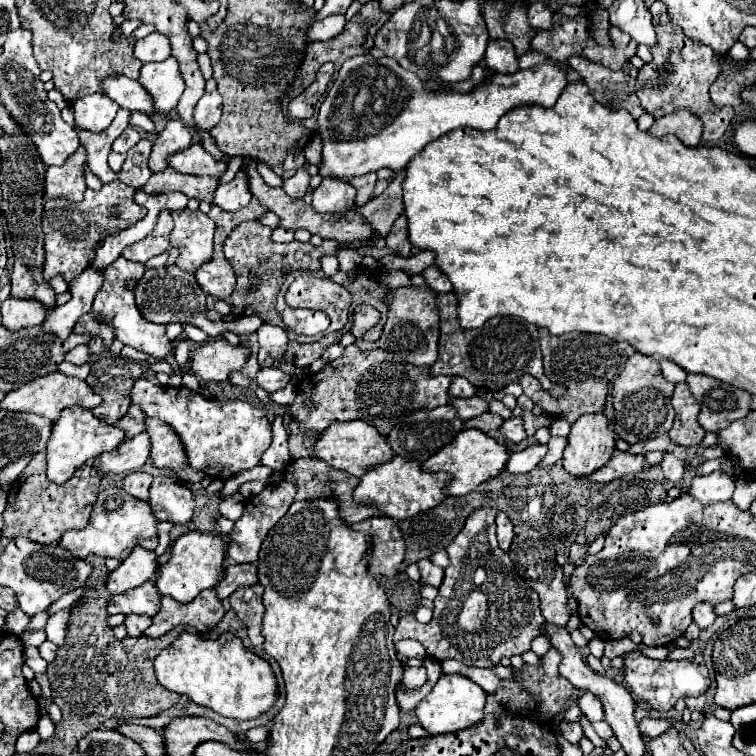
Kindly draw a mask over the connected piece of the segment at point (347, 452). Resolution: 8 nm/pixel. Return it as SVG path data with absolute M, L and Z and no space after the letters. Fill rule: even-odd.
M346 421L346 423L332 423L314 443L314 455L326 461L330 467L352 473L354 477L362 477L372 465L390 461L396 457L392 447L388 445L386 437L380 435L372 425L364 425L364 421Z

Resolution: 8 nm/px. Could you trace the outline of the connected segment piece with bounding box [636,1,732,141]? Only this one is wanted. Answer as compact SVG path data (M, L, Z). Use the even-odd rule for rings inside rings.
M654 1L650 5L650 13L652 13L652 25L658 35L658 45L656 45L656 49L652 47L654 59L640 69L640 75L636 81L636 93L638 93L640 103L656 119L662 115L668 115L668 113L676 113L680 109L688 109L704 123L702 139L718 141L726 133L730 119L732 119L732 111L728 111L728 113L718 111L712 105L710 95L708 95L708 87L722 73L720 55L714 53L712 49L708 49L706 45L700 45L698 41L688 39L678 25L672 25L672 21L668 21L668 11L666 11L664 3Z

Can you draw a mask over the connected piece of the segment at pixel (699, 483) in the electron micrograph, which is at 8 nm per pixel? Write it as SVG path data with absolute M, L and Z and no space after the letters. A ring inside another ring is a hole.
M714 471L710 475L694 477L688 493L692 497L696 497L702 505L708 505L708 503L716 503L716 501L728 501L734 493L734 487L736 487L736 479L732 475Z

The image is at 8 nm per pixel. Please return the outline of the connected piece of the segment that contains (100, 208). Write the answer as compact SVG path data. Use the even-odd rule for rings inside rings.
M112 181L102 185L100 191L92 191L86 189L84 193L84 201L72 205L68 201L60 201L60 199L52 199L46 201L44 205L44 217L42 217L42 225L44 225L44 235L46 235L46 263L44 263L44 277L52 279L56 275L64 275L66 281L72 281L74 277L78 277L86 267L92 265L94 253L98 249L100 243L104 243L104 239L116 235L122 229L128 229L130 225L134 225L136 221L140 221L146 215L146 209L136 205L132 195L134 195L134 187L128 187L120 181ZM112 205L118 207L126 207L120 211L120 217L110 219L108 211Z

